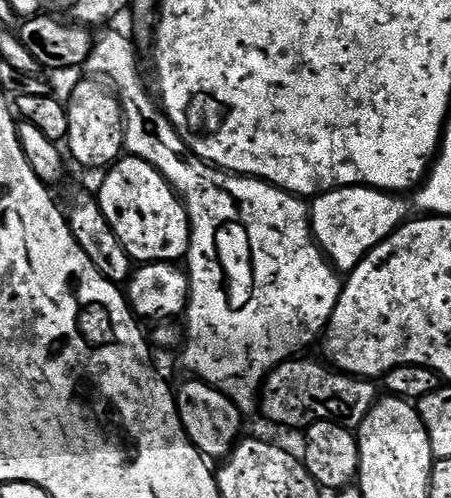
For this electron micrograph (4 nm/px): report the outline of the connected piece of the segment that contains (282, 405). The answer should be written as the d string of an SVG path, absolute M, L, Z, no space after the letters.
M285 361L267 375L257 398L258 409L263 409L264 416L279 426L306 428L318 422L332 422L346 430L358 431L365 416L375 407L376 383L366 378L355 378L351 374L342 374L322 361L299 361Z

